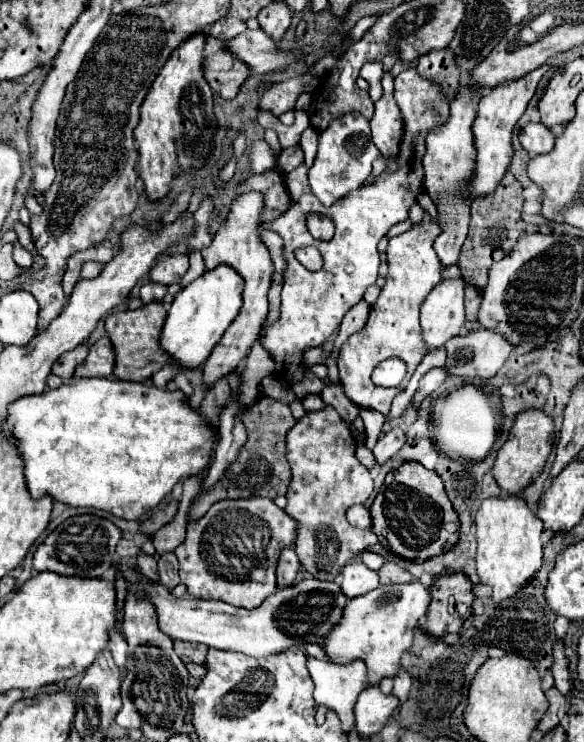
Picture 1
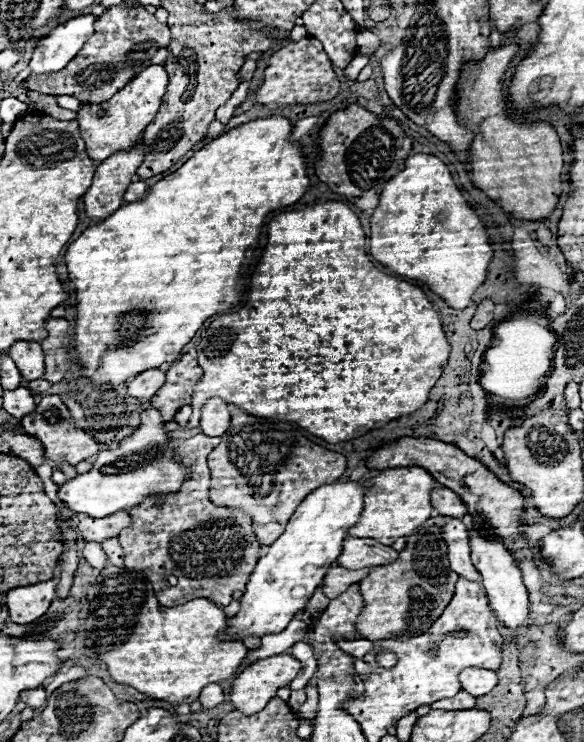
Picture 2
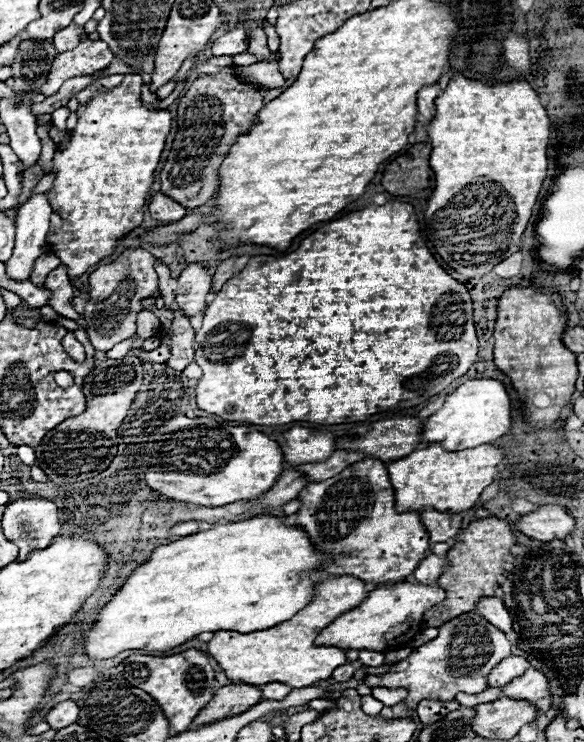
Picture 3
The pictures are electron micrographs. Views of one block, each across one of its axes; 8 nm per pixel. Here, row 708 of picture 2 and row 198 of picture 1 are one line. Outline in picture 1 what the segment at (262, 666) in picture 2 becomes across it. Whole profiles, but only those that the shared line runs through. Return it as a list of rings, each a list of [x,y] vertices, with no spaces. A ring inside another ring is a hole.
[[[246,192],[244,196],[236,198],[232,202],[230,214],[220,224],[220,230],[216,232],[212,244],[206,246],[204,250],[200,250],[206,270],[214,270],[216,266],[226,264],[226,266],[234,268],[244,278],[244,292],[242,292],[244,304],[240,308],[240,314],[230,324],[230,328],[222,336],[220,344],[212,350],[210,358],[204,364],[204,374],[202,374],[202,386],[204,388],[210,388],[220,378],[236,372],[242,366],[242,360],[248,356],[252,344],[258,340],[260,328],[262,328],[262,324],[266,320],[266,314],[268,314],[268,298],[266,298],[266,294],[268,294],[268,288],[270,288],[274,264],[270,260],[268,248],[258,238],[258,226],[260,226],[258,216],[260,216],[260,212],[262,212],[262,196],[258,192],[252,192],[252,194]]]

